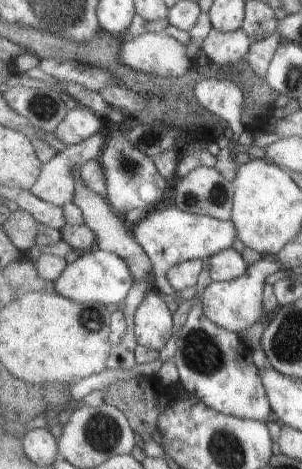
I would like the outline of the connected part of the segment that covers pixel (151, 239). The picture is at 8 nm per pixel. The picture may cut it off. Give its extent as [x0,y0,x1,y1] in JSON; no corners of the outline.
[133,205,240,295]

